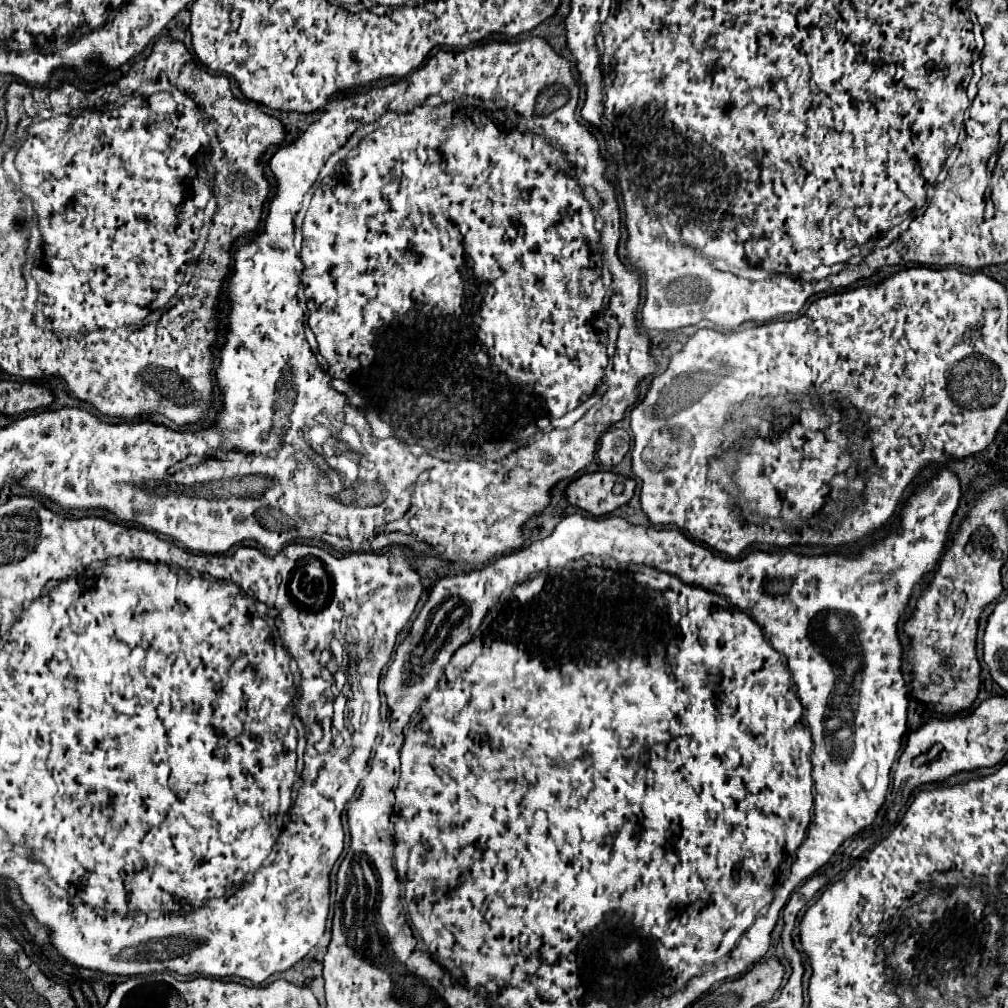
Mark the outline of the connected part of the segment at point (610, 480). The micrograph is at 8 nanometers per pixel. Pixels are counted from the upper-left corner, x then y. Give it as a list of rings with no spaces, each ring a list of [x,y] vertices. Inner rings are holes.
[[[593,471],[585,473],[569,485],[569,501],[591,515],[609,515],[617,507],[631,501],[635,491],[635,479],[619,475],[615,471]],[[623,483],[625,493],[615,495],[613,485]]]

